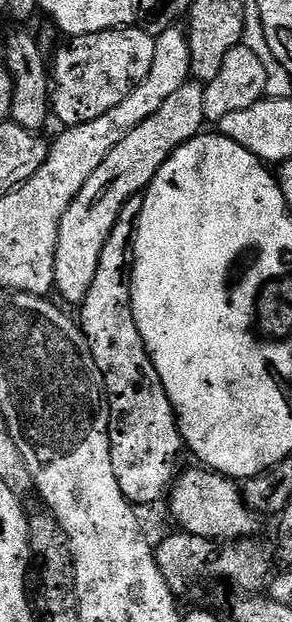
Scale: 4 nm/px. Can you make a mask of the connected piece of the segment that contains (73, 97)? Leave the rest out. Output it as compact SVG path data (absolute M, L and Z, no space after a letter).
M138 25L129 27L118 27L112 31L102 31L101 33L89 33L88 35L76 35L66 40L67 47L63 47L52 58L49 63L49 111L52 116L55 115L63 122L64 128L76 127L77 125L85 125L89 121L97 121L97 117L101 117L101 113L109 113L109 109L113 109L113 105L121 105L121 101L125 101L125 97L129 97L129 93L133 93L133 89L137 89L137 85L141 85L141 81L145 81L145 73L149 73L149 65L153 65L153 49L155 48L155 36L144 31Z

